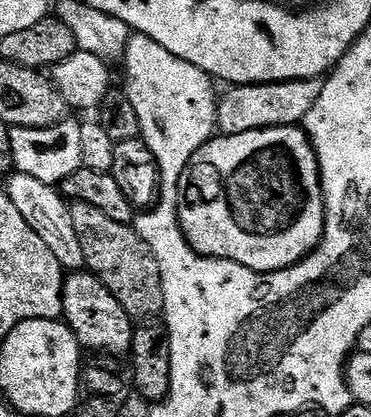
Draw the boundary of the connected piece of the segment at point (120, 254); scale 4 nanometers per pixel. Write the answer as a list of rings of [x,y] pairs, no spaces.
[[[81,201],[72,205],[72,218],[78,243],[82,243],[87,272],[92,273],[107,287],[110,295],[114,295],[114,299],[122,303],[122,307],[132,318],[159,318],[164,311],[160,264],[158,259],[154,259],[152,248],[136,234],[135,228],[132,225],[114,223],[110,215],[102,215],[98,207],[90,207],[90,203]]]

